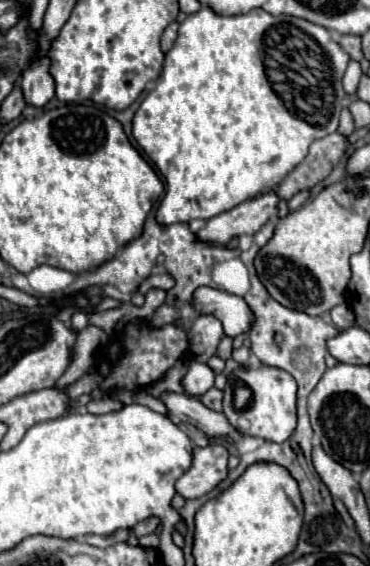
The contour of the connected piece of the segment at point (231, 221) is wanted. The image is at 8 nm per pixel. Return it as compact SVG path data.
M274 192L262 194L254 200L242 202L240 206L222 212L206 222L204 228L200 228L196 234L200 238L208 238L208 242L224 242L228 244L236 236L252 236L264 222L276 216L276 206L278 206L278 196Z

